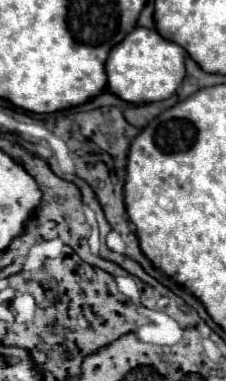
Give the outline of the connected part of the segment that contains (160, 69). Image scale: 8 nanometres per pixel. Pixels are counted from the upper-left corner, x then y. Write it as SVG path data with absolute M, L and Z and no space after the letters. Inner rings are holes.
M136 27L108 55L108 89L126 103L152 103L168 99L176 93L186 75L184 55L186 51L180 45L166 41L162 35L158 35L158 31Z

